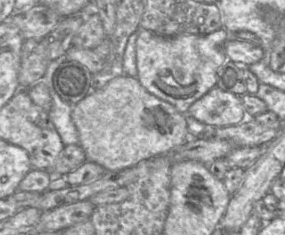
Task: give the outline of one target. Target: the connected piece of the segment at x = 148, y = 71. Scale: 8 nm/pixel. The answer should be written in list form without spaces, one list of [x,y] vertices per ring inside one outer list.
[[[220,28],[207,35],[162,36],[140,29],[136,41],[138,80],[151,94],[172,104],[186,116],[190,106],[217,84],[217,71],[228,60],[224,45],[228,31]]]

